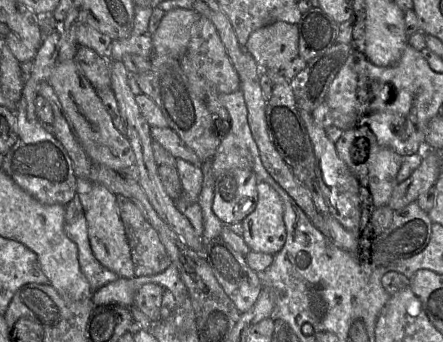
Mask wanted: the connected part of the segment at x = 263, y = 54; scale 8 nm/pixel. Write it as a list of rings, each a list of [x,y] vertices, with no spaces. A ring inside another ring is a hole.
[[[275,22],[254,31],[244,50],[262,70],[283,71],[299,53],[297,25]]]

